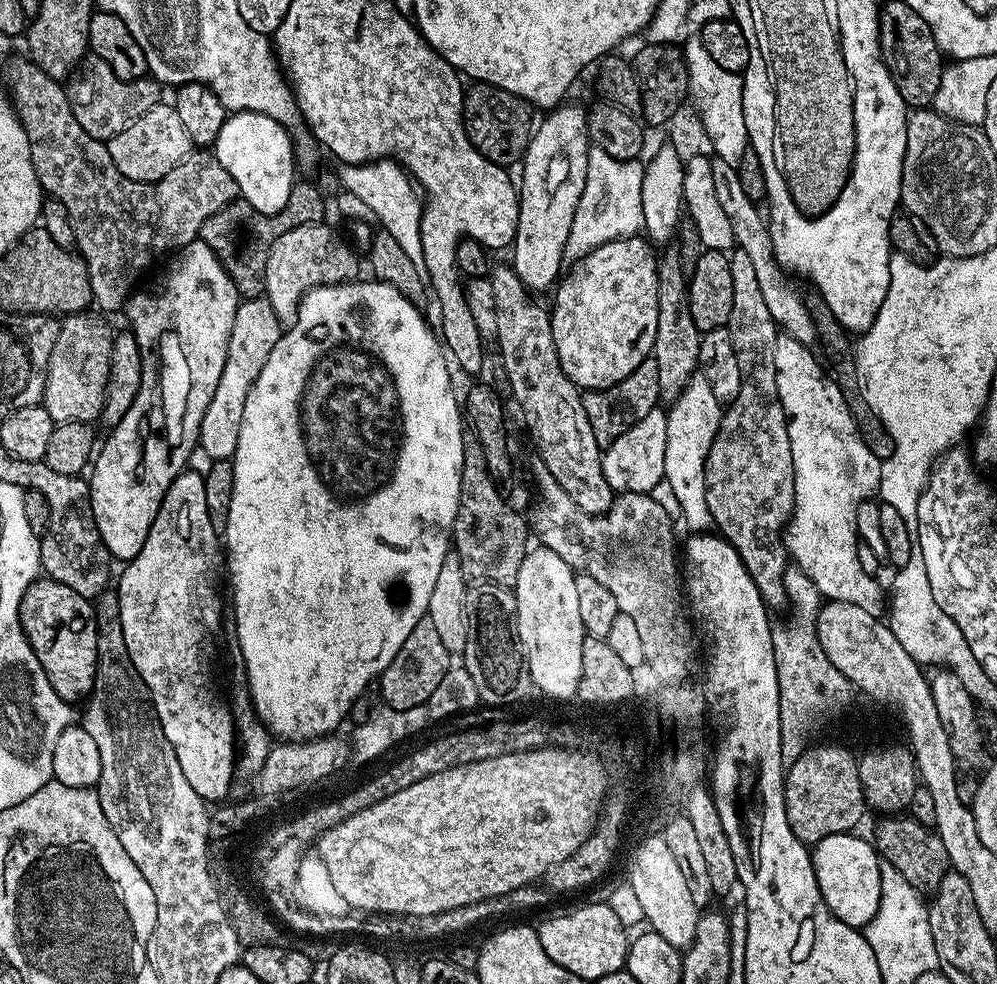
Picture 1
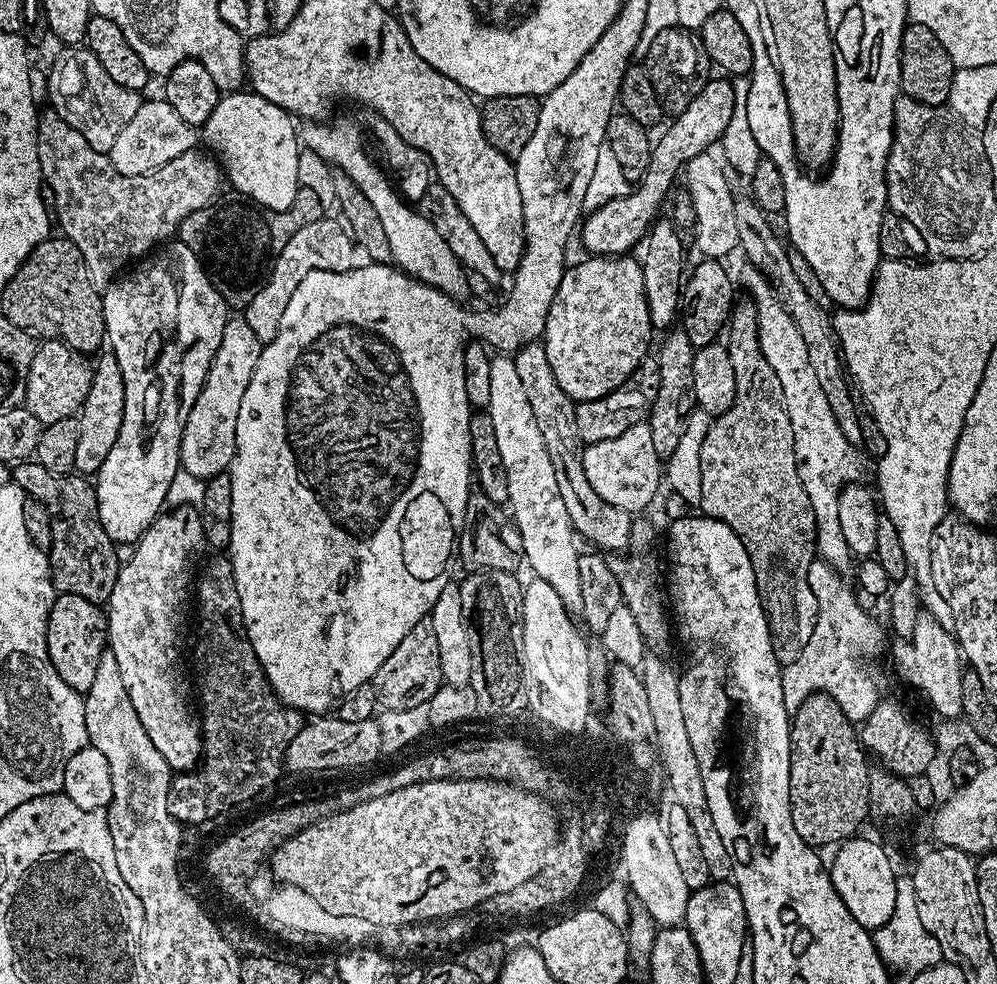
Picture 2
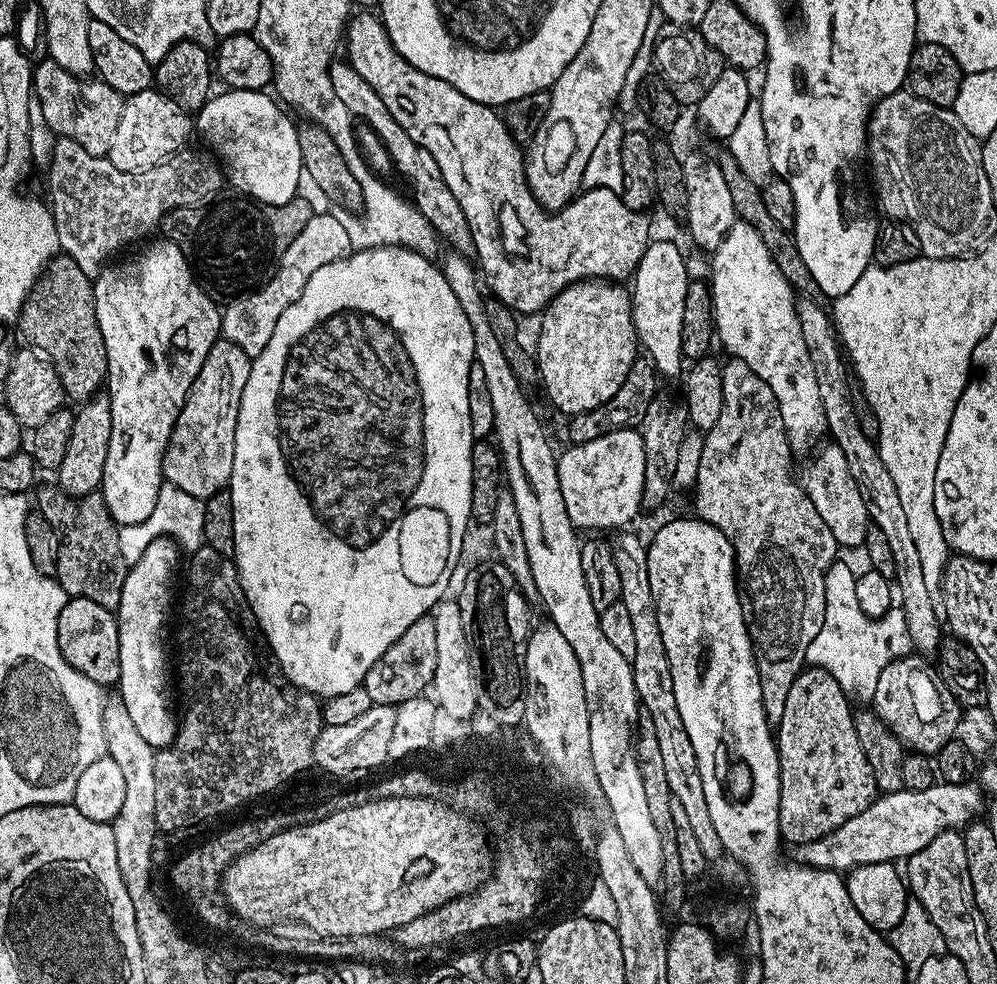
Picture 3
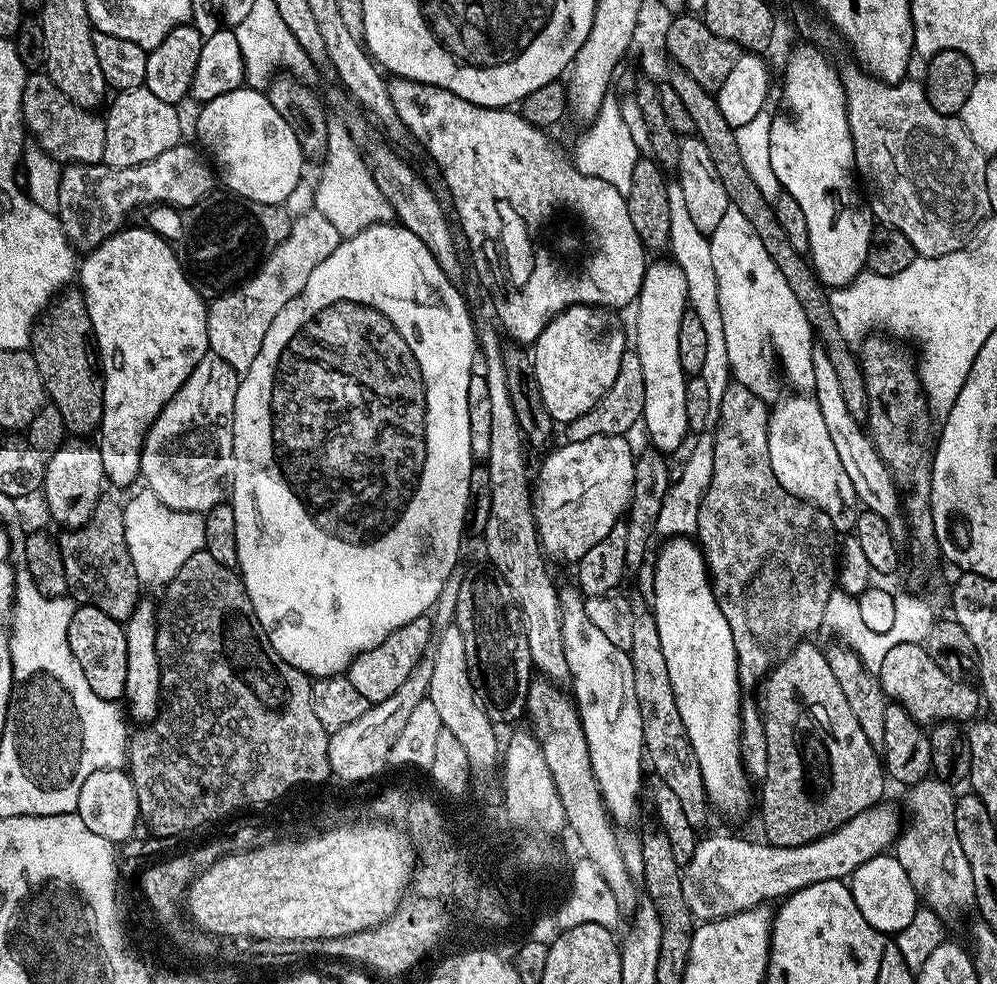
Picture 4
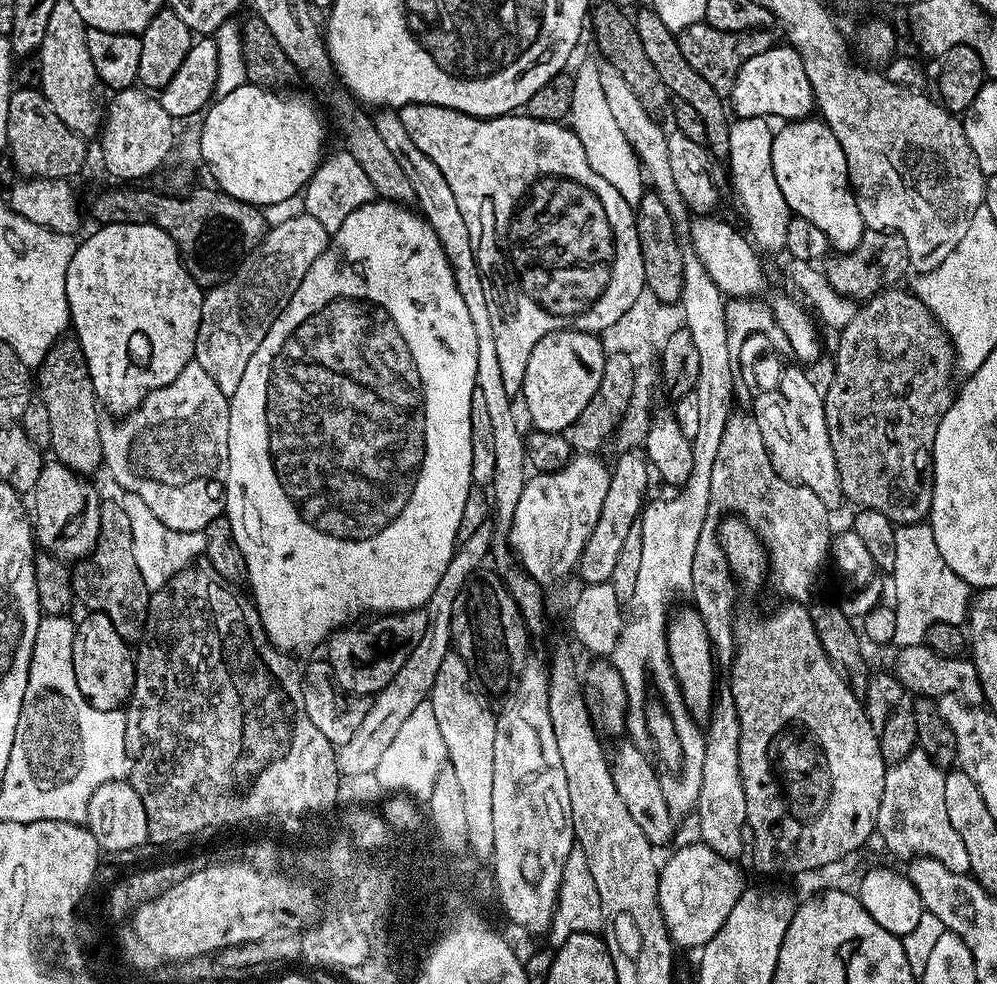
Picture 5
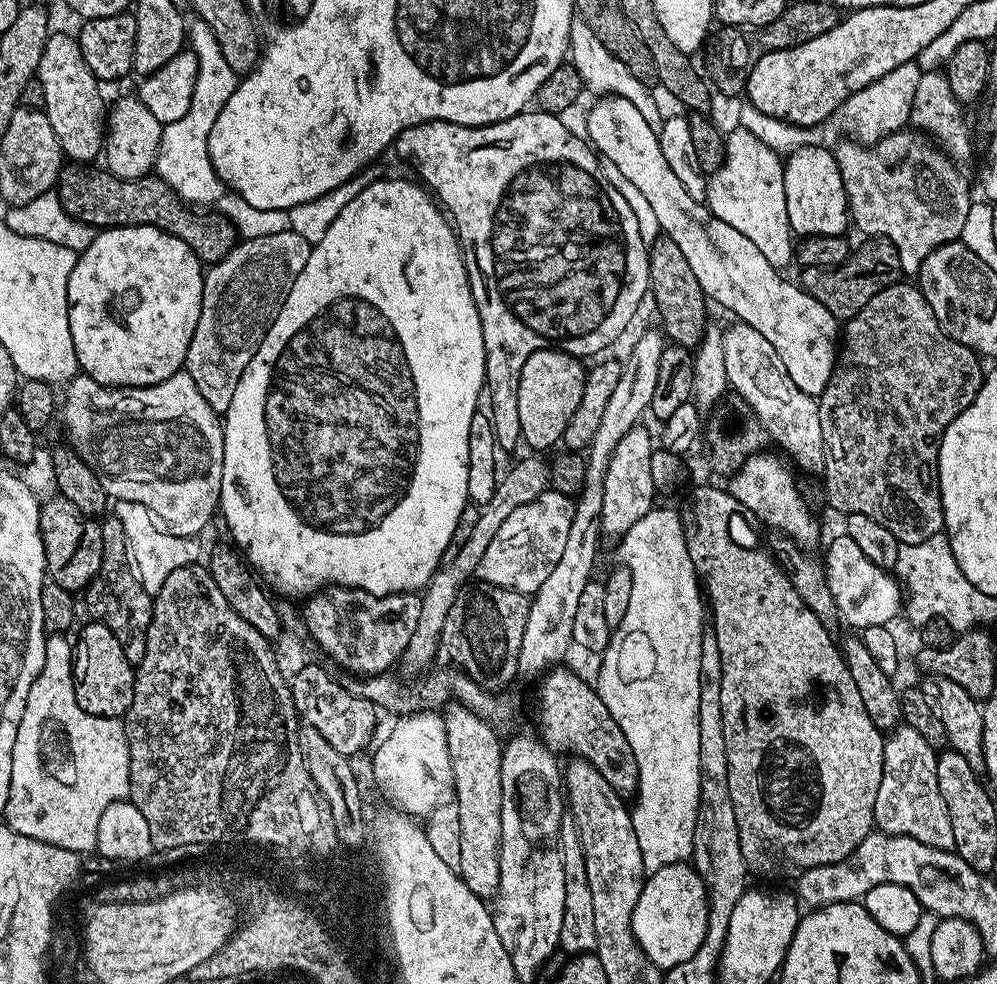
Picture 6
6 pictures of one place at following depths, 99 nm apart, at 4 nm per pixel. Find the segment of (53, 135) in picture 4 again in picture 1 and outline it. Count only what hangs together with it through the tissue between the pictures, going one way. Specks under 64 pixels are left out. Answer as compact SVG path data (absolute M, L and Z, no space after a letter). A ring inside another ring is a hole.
M95 58L85 59L75 76L76 81L72 85L69 83L66 88L68 101L82 130L86 130L86 134L90 134L95 140L112 140L114 134L122 134L126 126L138 122L138 118L146 114L146 110L162 100L162 88L155 79L123 80L114 74L114 70L110 70L110 66L106 66L106 62Z

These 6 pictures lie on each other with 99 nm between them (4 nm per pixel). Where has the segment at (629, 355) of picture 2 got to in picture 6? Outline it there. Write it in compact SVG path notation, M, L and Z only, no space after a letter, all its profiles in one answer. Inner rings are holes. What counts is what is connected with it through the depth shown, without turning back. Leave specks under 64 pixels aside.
M546 346L526 358L526 366L522 366L518 382L518 422L523 443L532 447L529 449L540 450L536 448L548 448L551 444L561 443L566 422L574 418L578 402L582 402L586 368L580 363L580 356L562 352L556 346Z

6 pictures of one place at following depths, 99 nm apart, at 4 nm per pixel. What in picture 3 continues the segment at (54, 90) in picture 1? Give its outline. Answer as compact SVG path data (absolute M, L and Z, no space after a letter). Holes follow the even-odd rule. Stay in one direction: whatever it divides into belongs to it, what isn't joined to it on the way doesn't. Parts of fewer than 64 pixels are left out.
M59 137L46 175L47 199L58 230L60 252L74 258L82 274L95 278L101 268L116 258L111 256L118 255L127 244L150 235L167 212L211 201L220 188L221 165L211 155L188 151L178 151L146 172L127 172L118 170L107 156L86 154L78 142Z

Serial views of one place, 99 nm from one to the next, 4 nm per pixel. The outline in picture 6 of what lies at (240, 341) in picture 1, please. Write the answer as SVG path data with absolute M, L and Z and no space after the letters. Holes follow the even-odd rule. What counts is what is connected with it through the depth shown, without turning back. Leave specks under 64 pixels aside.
M187 370L175 372L170 378L166 378L157 384L151 384L145 388L108 388L104 384L94 382L94 378L83 374L77 374L67 381L66 387L62 392L62 407L58 412L58 420L64 423L64 432L68 435L67 443L73 452L77 452L80 457L94 470L94 474L102 482L102 486L108 491L109 497L113 501L125 500L126 502L138 502L146 506L153 517L170 534L175 536L199 537L199 532L207 526L217 513L220 507L220 491L222 490L222 466L224 465L224 425L221 417L202 398L198 386L194 386L194 378L190 378Z

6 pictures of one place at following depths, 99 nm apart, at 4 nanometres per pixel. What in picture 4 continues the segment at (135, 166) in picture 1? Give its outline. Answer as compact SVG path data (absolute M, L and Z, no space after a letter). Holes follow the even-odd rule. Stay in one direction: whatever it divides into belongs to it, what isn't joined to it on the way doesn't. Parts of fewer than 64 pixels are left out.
M146 87L116 92L107 105L108 112L104 116L106 126L106 150L103 163L111 168L138 166L142 162L150 162L158 158L158 154L166 154L176 144L181 143L180 116L177 105L162 102L162 98L150 94Z

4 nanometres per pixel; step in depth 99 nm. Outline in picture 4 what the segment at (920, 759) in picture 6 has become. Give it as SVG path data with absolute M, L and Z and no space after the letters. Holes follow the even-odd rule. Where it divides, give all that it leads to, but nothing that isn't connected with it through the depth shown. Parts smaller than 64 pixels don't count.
M935 778L920 780L911 785L908 792L908 808L912 811L912 821L903 825L902 831L896 837L894 855L898 862L902 862L902 870L906 870L906 878L914 886L917 897L927 907L934 909L941 920L951 922L960 916L963 908L971 909L975 905L974 877L970 874L970 862L966 862L966 853L958 842L958 830L954 830L954 806L956 796L947 783Z

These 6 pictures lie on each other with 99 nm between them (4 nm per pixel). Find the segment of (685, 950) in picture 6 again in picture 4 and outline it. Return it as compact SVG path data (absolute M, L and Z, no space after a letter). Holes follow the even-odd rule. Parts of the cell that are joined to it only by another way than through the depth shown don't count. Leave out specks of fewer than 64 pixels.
M888 802L862 810L841 828L802 846L774 846L767 842L755 844L740 836L708 836L699 841L694 858L683 865L680 882L686 906L697 921L720 920L765 902L779 901L814 882L844 880L851 877L870 858L881 855L895 845L902 831L902 819Z

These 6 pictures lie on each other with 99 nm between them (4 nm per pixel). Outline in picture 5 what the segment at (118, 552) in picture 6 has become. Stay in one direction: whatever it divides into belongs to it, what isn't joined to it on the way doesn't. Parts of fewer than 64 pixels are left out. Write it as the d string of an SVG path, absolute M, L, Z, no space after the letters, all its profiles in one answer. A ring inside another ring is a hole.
M105 499L100 506L100 529L96 548L84 560L71 569L72 595L85 604L88 612L101 612L114 622L114 630L129 642L143 637L148 617L150 591L134 560L134 537L129 516L120 505L119 499Z

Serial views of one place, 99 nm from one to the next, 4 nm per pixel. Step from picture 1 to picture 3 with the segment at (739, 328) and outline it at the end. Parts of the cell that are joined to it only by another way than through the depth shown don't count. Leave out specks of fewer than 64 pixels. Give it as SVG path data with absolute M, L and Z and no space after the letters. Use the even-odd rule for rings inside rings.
M735 358L729 359L727 362L729 364L725 363L722 367L722 394L724 395L722 414L719 416L718 422L714 422L712 429L703 433L702 462L698 462L698 478L694 485L694 493L696 492L695 515L701 520L710 522L710 526L718 526L718 530L722 530L722 534L726 534L726 538L732 543L732 550L736 555L736 575L742 585L742 592L746 597L746 612L750 617L752 650L756 653L756 668L759 670L761 679L763 710L769 727L775 728L781 724L789 687L805 667L807 648L822 630L823 615L826 614L826 574L828 567L837 563L838 545L834 534L830 534L830 526L826 526L826 522L822 522L818 510L814 510L814 502L810 502L810 498L800 487L799 479L794 472L792 476L794 449L788 443L788 435L784 433L782 414L778 410L774 390L770 386L766 386L766 382L762 382L762 378L758 378L758 374L754 374L754 370L750 370L750 366L746 366L746 362Z

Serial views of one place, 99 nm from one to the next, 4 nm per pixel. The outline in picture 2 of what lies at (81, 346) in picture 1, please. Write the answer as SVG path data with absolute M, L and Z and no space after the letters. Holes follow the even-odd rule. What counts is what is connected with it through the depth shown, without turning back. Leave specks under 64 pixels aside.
M44 340L37 343L36 353L30 362L30 374L26 378L24 404L40 420L41 425L53 424L67 416L76 416L90 390L93 365L88 364L81 353L60 340Z

